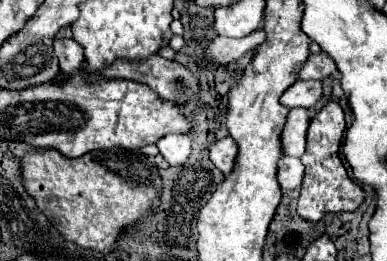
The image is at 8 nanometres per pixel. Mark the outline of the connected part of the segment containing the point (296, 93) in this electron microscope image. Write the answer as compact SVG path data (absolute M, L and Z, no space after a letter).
M296 80L280 98L280 102L288 108L312 108L322 96L322 82L320 80Z

